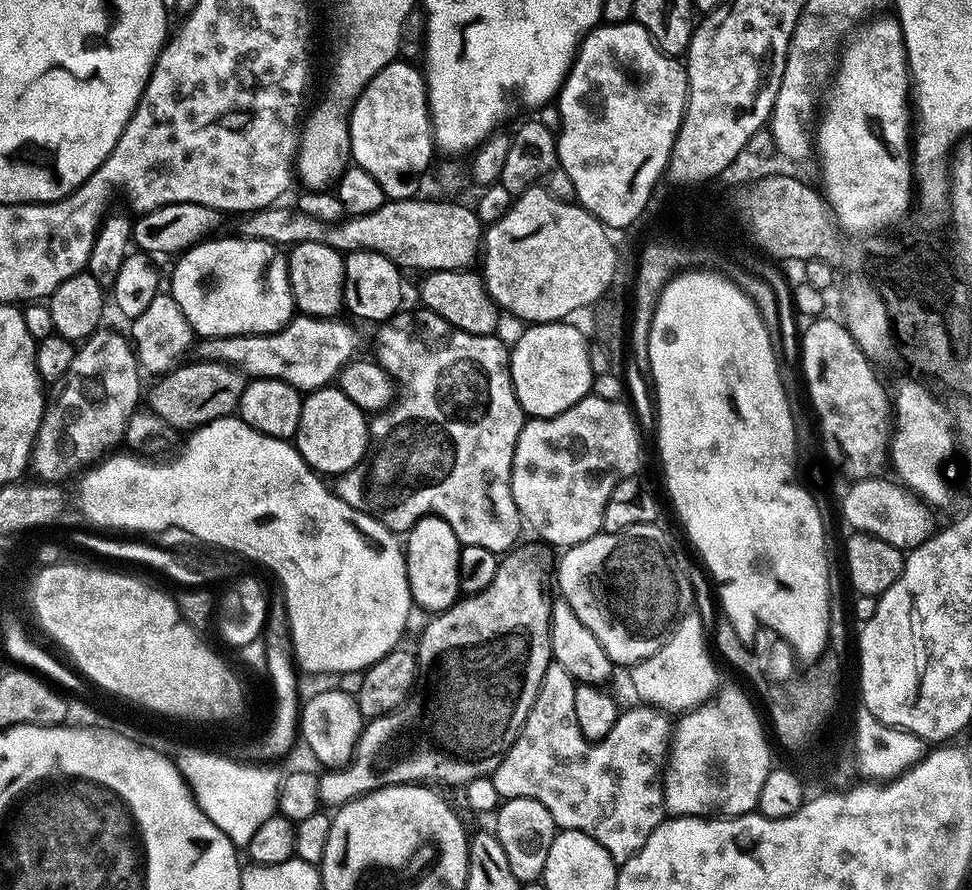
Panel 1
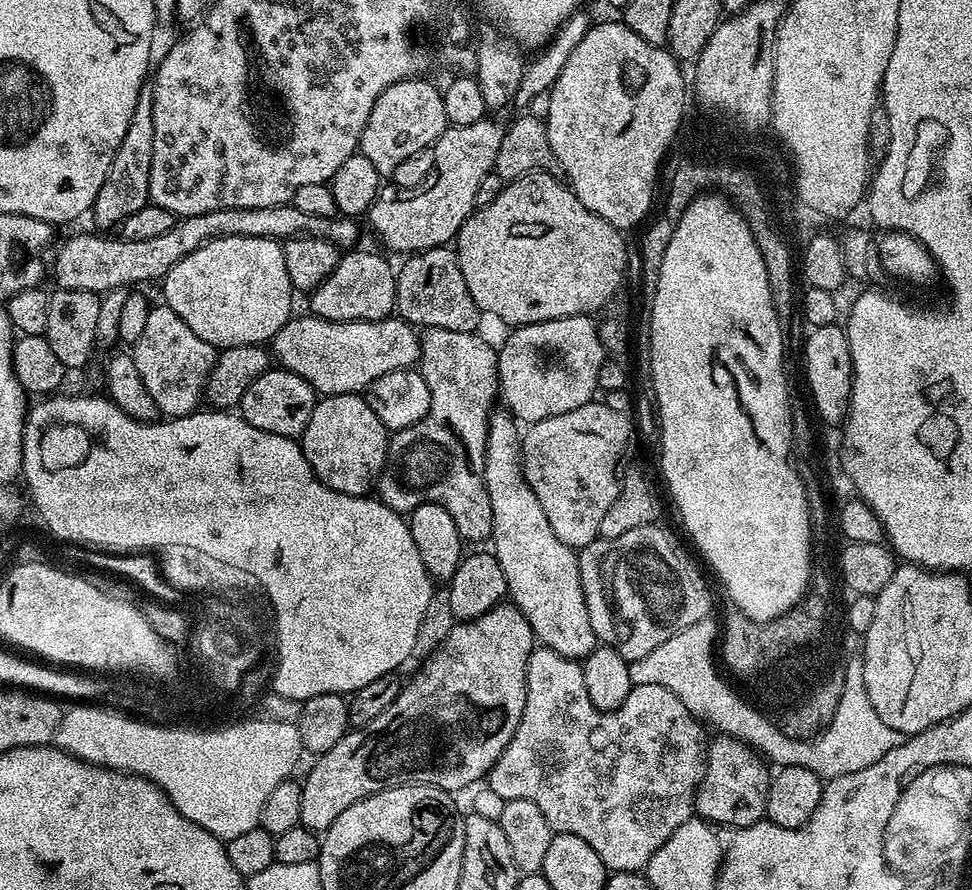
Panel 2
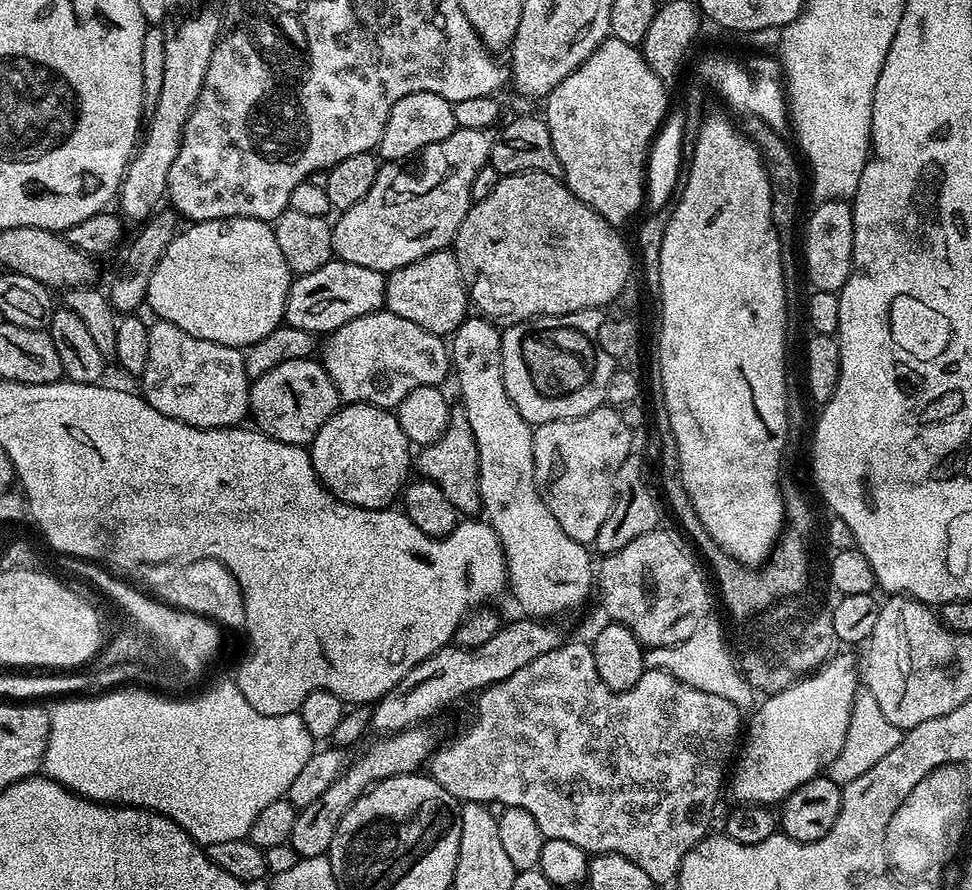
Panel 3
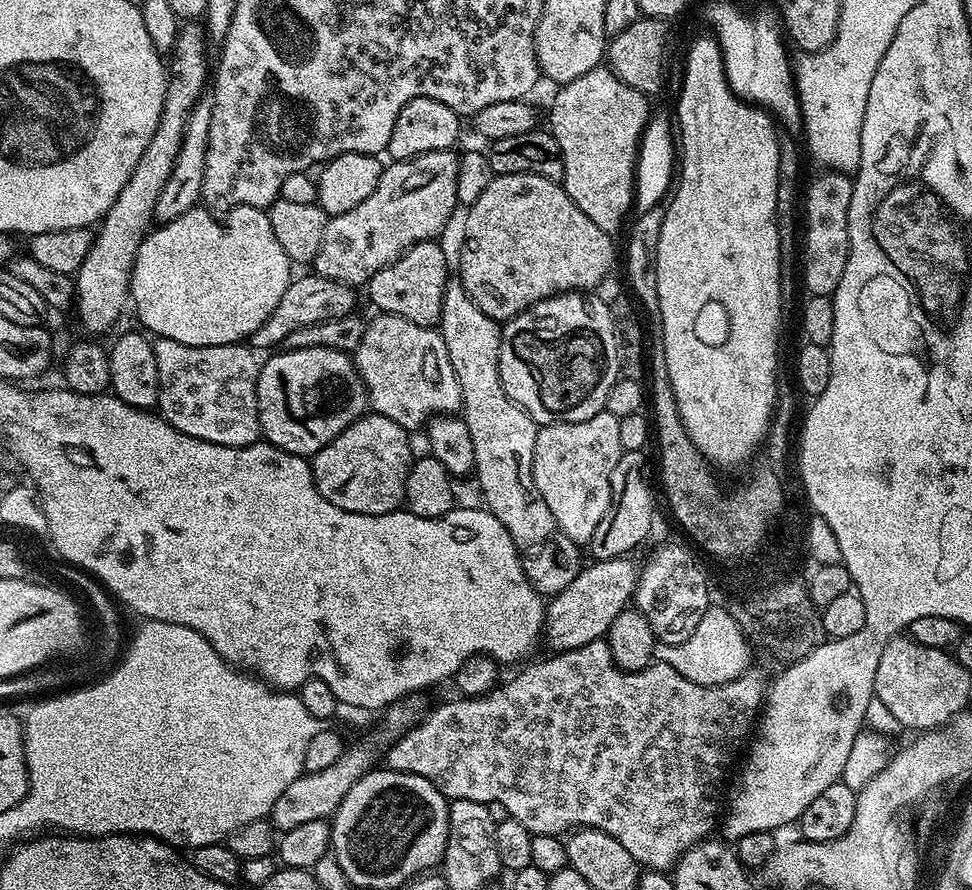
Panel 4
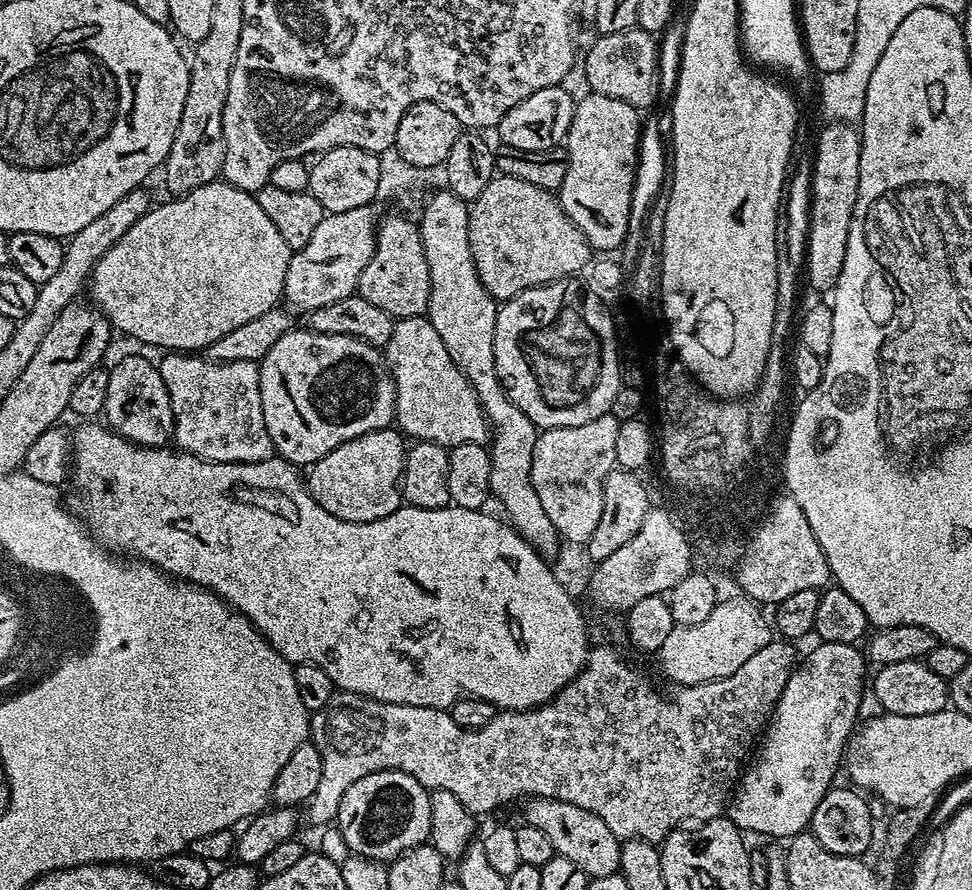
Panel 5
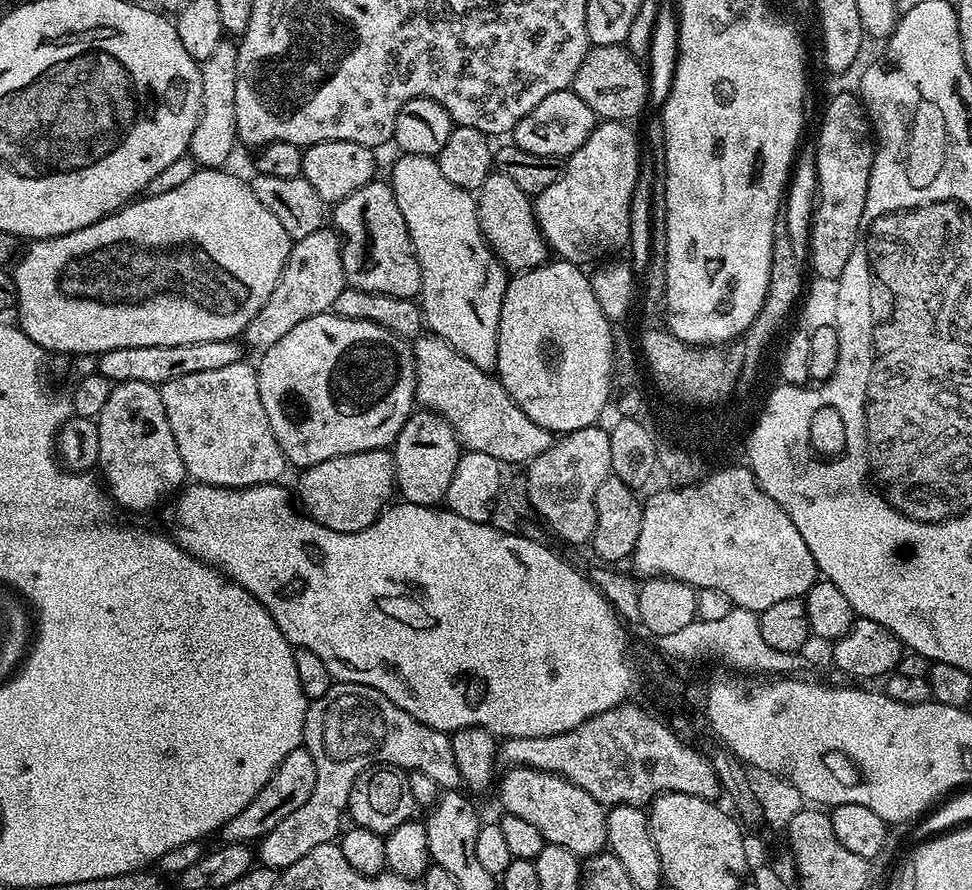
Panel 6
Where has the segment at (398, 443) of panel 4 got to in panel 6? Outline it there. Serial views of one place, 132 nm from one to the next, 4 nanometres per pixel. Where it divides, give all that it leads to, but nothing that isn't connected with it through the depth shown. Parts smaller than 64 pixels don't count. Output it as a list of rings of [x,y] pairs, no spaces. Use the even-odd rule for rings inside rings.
[[[389,449],[362,450],[358,454],[342,454],[326,462],[303,469],[300,475],[298,504],[304,515],[314,522],[339,532],[366,530],[389,507],[396,486],[396,458]]]

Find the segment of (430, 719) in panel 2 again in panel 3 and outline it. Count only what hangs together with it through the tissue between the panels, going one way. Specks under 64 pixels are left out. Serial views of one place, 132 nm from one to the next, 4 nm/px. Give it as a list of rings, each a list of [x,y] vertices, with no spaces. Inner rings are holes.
[[[428,726],[406,728],[402,732],[393,732],[383,738],[376,738],[376,741],[365,752],[357,754],[356,761],[353,764],[351,761],[333,784],[326,786],[324,794],[314,798],[314,802],[310,802],[310,806],[297,811],[294,830],[290,830],[290,838],[288,839],[292,849],[301,858],[325,855],[334,834],[338,830],[338,822],[341,816],[359,796],[363,796],[378,780],[419,773],[423,769],[420,767],[423,764],[425,767],[429,763],[437,744],[438,740],[432,737],[432,732],[428,729]]]

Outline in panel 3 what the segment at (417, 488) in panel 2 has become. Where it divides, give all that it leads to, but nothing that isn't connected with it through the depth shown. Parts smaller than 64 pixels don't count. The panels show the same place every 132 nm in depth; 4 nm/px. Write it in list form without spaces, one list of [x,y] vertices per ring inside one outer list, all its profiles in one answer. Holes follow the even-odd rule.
[[[462,414],[451,417],[446,430],[433,444],[425,444],[419,449],[414,460],[416,468],[423,479],[434,482],[450,498],[457,513],[472,518],[481,511],[480,503],[480,463],[478,462],[478,446],[474,442],[474,434],[470,430],[470,422]]]

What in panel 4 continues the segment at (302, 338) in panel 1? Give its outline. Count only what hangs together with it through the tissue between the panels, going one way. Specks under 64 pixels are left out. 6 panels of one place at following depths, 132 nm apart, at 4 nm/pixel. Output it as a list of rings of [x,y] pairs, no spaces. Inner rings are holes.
[[[376,314],[373,315],[373,317],[373,320],[369,319],[367,323],[365,323],[364,333],[362,334],[362,342],[358,342],[358,350],[354,354],[356,369],[358,370],[358,374],[362,378],[362,382],[368,391],[368,403],[370,405],[371,411],[375,413],[375,415],[390,418],[390,422],[398,422],[398,426],[402,426],[403,428],[407,428],[409,430],[415,430],[415,428],[423,429],[433,416],[459,413],[461,411],[460,387],[456,381],[454,366],[450,366],[450,354],[446,354],[446,342],[441,338],[439,331],[437,331],[436,328],[418,326],[414,322],[410,322],[401,316]]]

